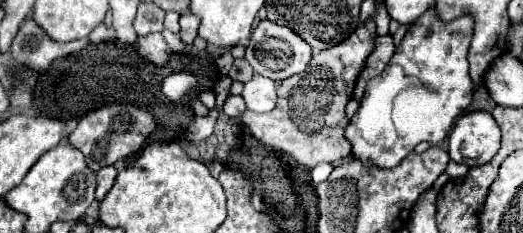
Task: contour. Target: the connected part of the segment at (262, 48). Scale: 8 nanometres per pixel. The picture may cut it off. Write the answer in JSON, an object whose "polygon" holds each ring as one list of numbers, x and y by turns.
{"polygon":[[262,19,258,23,258,27,252,31,250,45,246,47,246,59,254,67,254,71,272,81,284,81,290,75,304,71,310,61,310,55,312,55,312,51,308,47,308,43,304,43,304,39,300,39,300,35,296,35,292,29,276,25,268,19]]}

